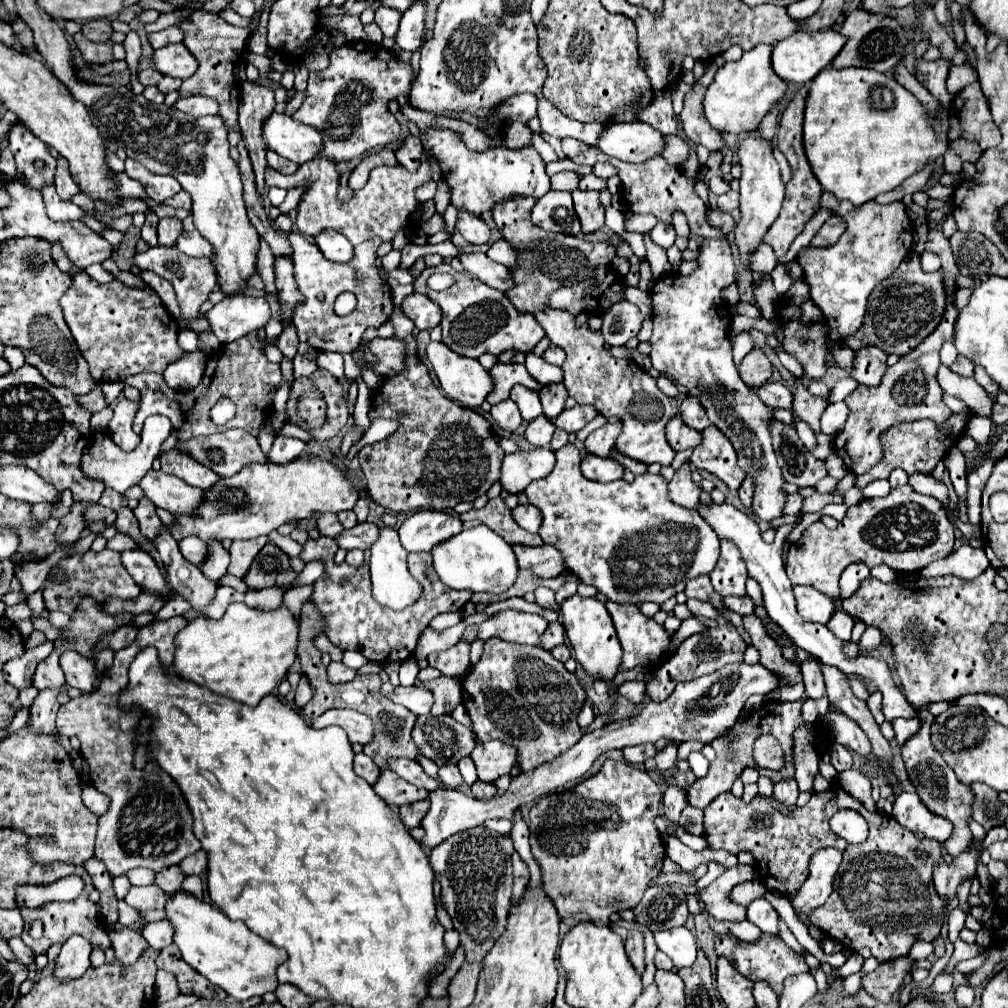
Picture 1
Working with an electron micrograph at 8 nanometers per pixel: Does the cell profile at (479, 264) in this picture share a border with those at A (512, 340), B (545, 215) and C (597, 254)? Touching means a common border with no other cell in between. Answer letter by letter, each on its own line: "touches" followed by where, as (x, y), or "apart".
A: touches (484, 283)
B: apart
C: touches (514, 282)

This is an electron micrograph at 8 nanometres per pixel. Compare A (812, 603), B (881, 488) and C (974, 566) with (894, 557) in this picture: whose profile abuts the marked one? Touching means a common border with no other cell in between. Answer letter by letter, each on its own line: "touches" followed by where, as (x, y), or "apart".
A: touches (817, 590)
B: touches (879, 497)
C: touches (933, 561)

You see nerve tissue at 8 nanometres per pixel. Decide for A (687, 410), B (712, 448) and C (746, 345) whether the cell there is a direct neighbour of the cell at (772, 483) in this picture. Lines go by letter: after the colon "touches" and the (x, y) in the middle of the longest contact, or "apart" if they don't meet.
A: touches (701, 406)
B: touches (732, 447)
C: touches (732, 354)

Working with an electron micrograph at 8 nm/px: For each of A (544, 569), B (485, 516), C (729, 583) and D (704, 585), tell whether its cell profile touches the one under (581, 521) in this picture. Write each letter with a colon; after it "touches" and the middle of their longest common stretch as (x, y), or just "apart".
A: touches (560, 554)
B: touches (541, 538)
C: touches (719, 556)
D: touches (694, 578)

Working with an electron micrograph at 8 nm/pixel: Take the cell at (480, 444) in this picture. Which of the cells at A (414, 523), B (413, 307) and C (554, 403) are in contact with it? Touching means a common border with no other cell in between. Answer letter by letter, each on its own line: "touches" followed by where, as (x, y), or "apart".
A: touches (425, 509)
B: touches (407, 316)
C: apart

